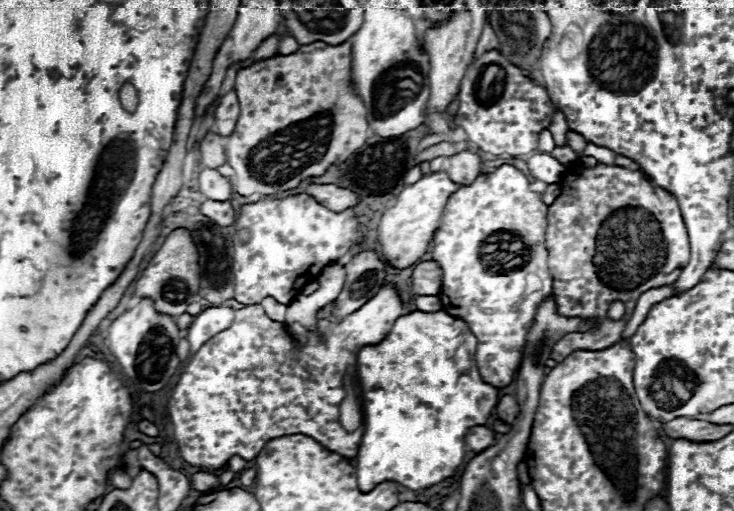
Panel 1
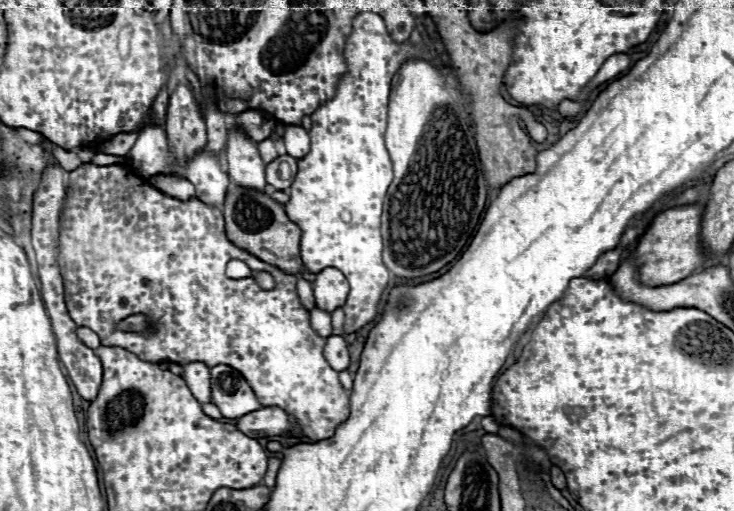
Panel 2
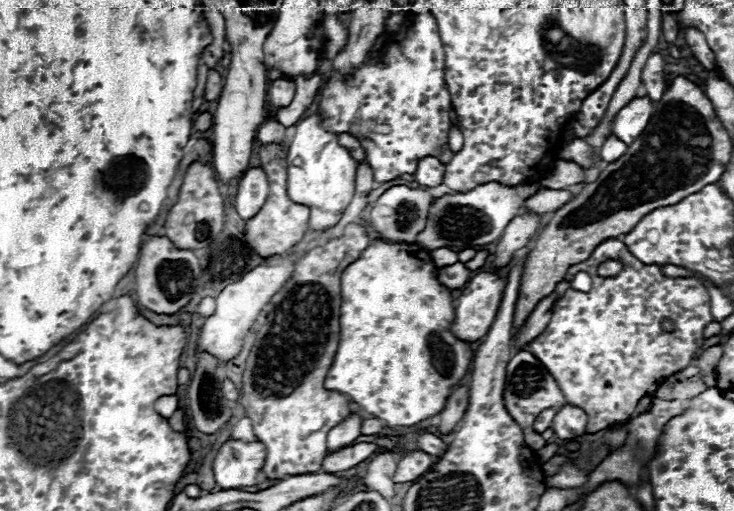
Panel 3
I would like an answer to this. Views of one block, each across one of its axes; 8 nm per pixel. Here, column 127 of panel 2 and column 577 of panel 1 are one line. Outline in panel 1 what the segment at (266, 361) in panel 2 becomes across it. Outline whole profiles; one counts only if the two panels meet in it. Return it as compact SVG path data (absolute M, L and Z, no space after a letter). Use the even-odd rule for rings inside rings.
M604 164L574 168L562 178L560 196L550 206L546 246L550 248L558 314L564 318L602 318L600 330L564 334L550 354L556 362L562 362L574 350L604 350L616 344L640 294L666 284L654 276L684 268L690 258L688 232L678 200L656 186L642 170ZM616 300L626 306L626 312L620 320L610 320L606 312Z

